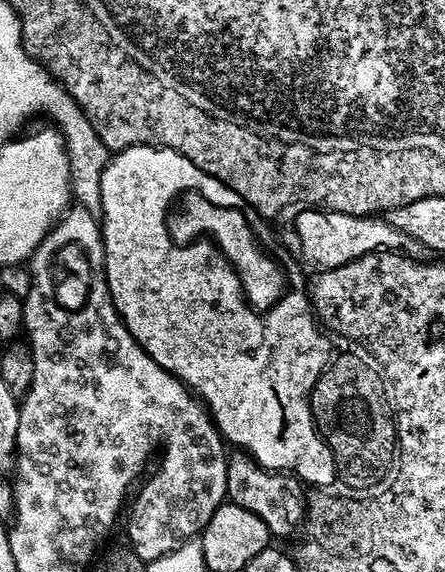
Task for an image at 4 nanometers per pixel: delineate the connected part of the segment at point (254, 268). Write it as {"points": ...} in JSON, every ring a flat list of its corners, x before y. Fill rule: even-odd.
{"points":[[133,146,127,150,119,150,111,157,104,168,104,176,100,178,100,229,102,232,102,253,106,264,106,283,114,301,114,307,122,318,122,323,128,328,144,352,160,364,172,376,176,376,187,386,190,393,197,396,202,405,210,411,218,433,231,447,245,452,266,470,276,470,283,474,293,474,299,482,310,486,335,485,336,471,334,468,334,453,325,438,318,433,314,425,314,414,310,411,310,392,314,381,322,375,328,365,328,355,331,353,327,335,320,329,316,315,310,305,307,279,302,279,302,270,298,267,299,259,289,254,278,243,276,235,270,231,271,223,263,218,258,211,252,209,239,194,232,192,220,180,208,176,206,170,200,169,196,162,188,160,180,152,167,150,161,146],[242,226,242,282,234,271,232,263,226,259,226,254,218,246,234,246,238,242,238,229],[246,294,258,298,258,314,254,306,246,302]]}

